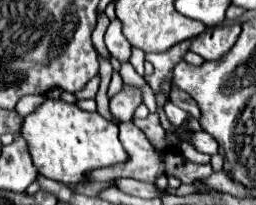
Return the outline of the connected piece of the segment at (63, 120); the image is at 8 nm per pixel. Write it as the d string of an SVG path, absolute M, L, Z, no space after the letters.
M45 98L45 102L33 114L25 116L21 136L29 142L29 150L37 172L61 184L81 184L81 182L87 182L87 174L91 170L127 162L127 152L119 140L119 126L115 126L113 122L107 122L97 112L83 112L75 104L67 104L63 100Z

